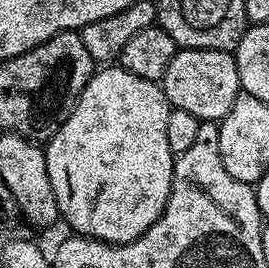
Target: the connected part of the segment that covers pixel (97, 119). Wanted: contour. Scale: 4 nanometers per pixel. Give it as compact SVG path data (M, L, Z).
M104 66L93 71L70 118L66 118L66 122L62 122L58 134L54 134L44 148L46 170L50 174L50 186L54 186L54 198L58 198L58 210L63 223L68 223L72 227L73 233L88 236L92 240L101 240L107 244L125 244L134 242L139 236L146 234L146 230L150 230L150 226L154 226L154 222L158 222L158 218L164 213L164 207L170 198L170 186L172 185L174 154L170 150L170 142L166 142L166 118L169 111L168 99L163 87L157 81L138 78L138 74L130 74L125 68L119 66Z

